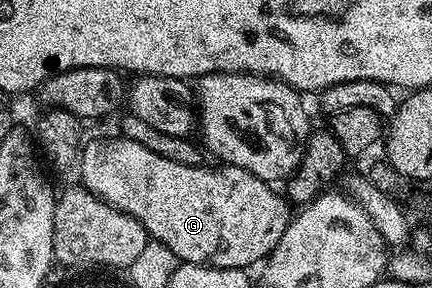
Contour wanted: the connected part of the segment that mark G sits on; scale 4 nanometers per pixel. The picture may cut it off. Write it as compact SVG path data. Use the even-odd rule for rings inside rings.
M123 136L116 138L96 138L85 145L78 155L80 178L85 190L96 194L103 202L109 202L115 210L134 216L148 230L149 239L166 244L170 252L181 263L193 262L199 266L221 266L222 268L252 268L252 265L263 263L272 250L282 240L288 223L294 214L290 203L275 185L263 182L258 176L246 172L237 166L227 164L205 164L187 166L174 164L142 144Z

